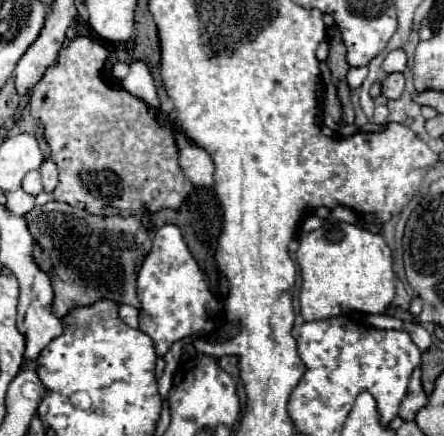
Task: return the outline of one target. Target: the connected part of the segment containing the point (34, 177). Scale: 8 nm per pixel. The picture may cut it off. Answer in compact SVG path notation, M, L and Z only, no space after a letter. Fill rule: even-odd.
M29 172L29 174L23 178L23 190L25 190L27 194L33 194L33 196L37 196L37 194L43 190L39 172Z

